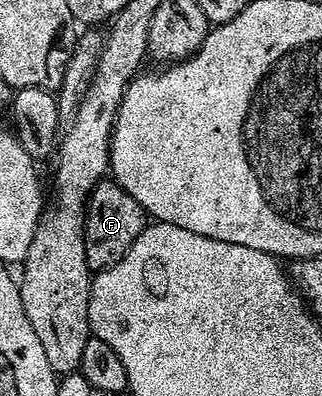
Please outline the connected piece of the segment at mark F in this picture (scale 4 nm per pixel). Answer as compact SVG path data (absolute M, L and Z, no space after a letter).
M104 177L94 186L86 209L86 232L84 233L84 249L91 272L97 273L106 267L114 266L120 257L130 249L132 241L140 237L140 233L148 225L146 211L113 178Z

